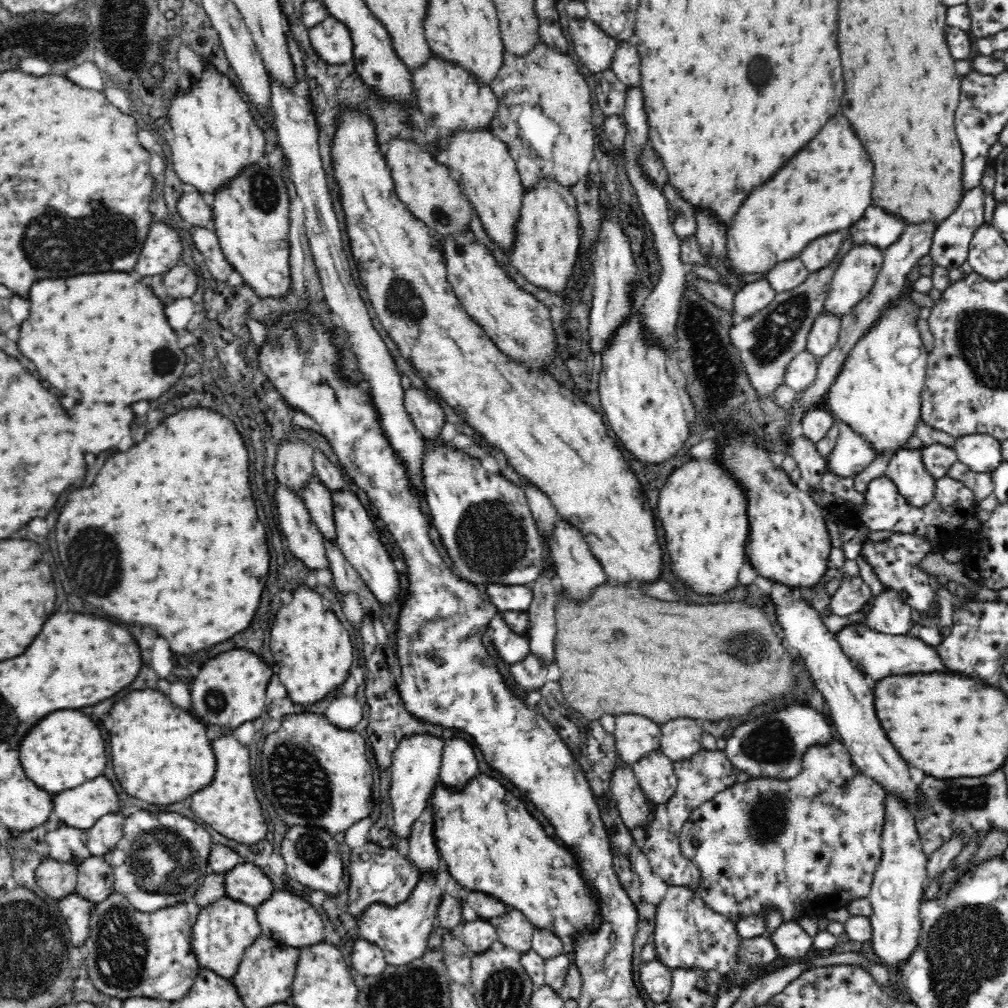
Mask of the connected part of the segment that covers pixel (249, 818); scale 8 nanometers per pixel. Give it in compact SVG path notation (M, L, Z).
M222 736L212 742L216 754L216 778L206 788L192 796L192 810L198 818L210 824L216 832L230 840L254 844L266 836L266 820L262 816L260 804L256 800L256 790L250 774L250 756L248 748L244 748L234 736Z

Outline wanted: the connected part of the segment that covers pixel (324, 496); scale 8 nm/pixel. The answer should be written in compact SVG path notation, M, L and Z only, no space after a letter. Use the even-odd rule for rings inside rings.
M312 476L304 488L303 501L317 525L322 537L336 541L336 526L333 516L332 493L326 489L317 476Z

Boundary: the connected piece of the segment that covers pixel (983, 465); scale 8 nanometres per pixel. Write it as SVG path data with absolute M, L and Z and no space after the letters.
M966 435L953 444L957 461L974 472L991 473L1004 462L1001 442L990 435Z

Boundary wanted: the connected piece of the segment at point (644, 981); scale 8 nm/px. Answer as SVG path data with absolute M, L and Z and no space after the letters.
M658 959L645 962L640 968L640 984L655 1006L664 1003L672 988L672 969Z

